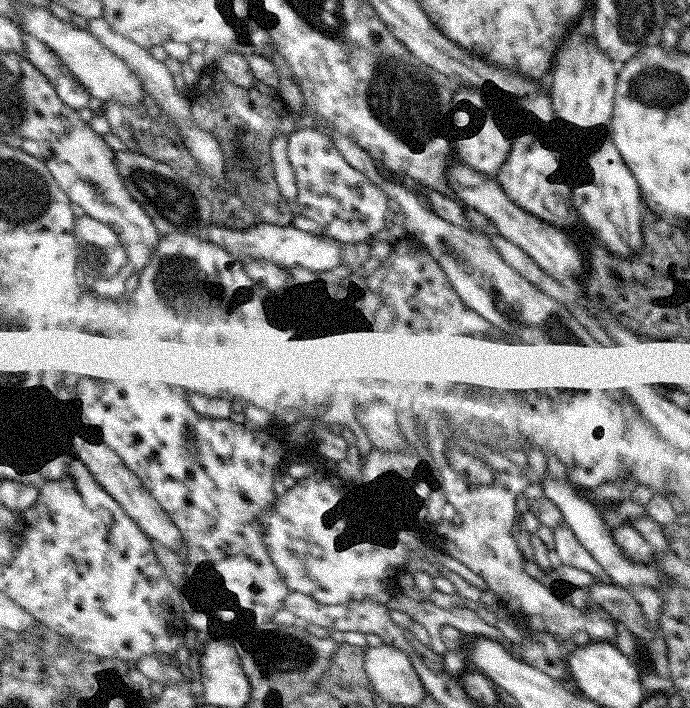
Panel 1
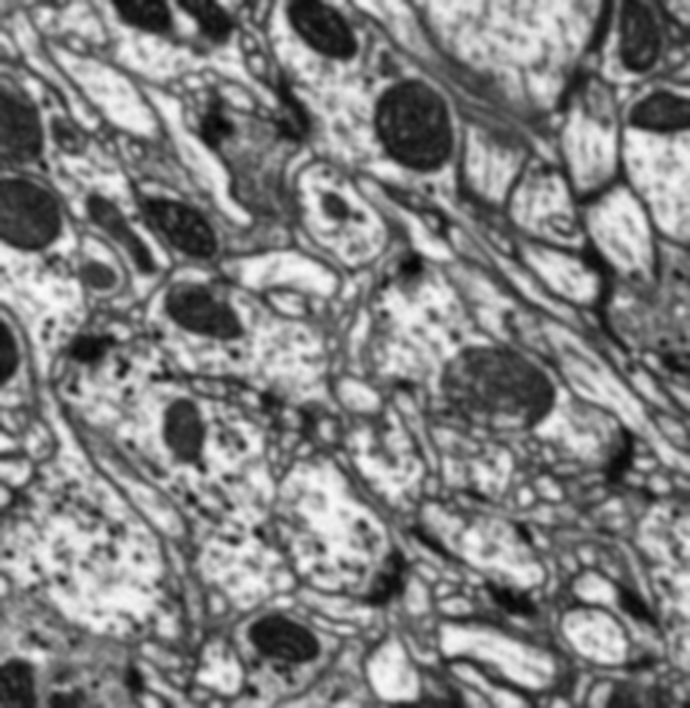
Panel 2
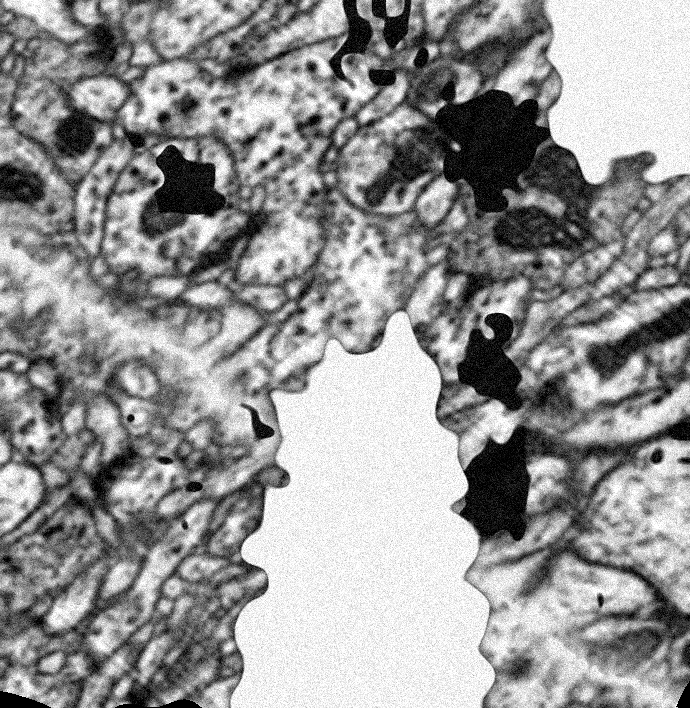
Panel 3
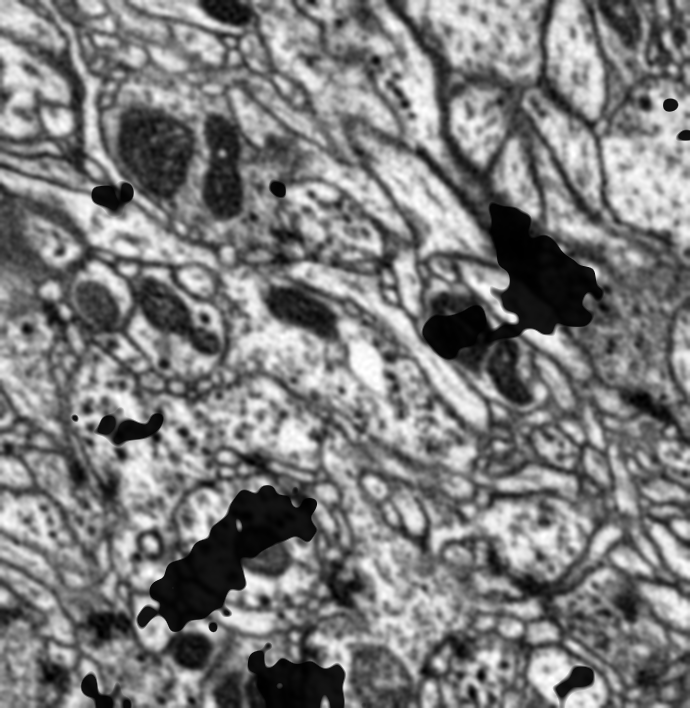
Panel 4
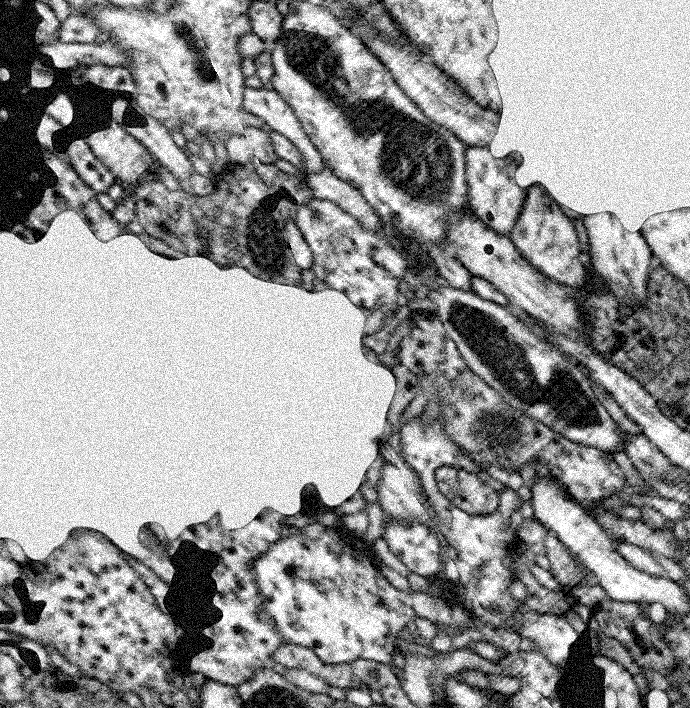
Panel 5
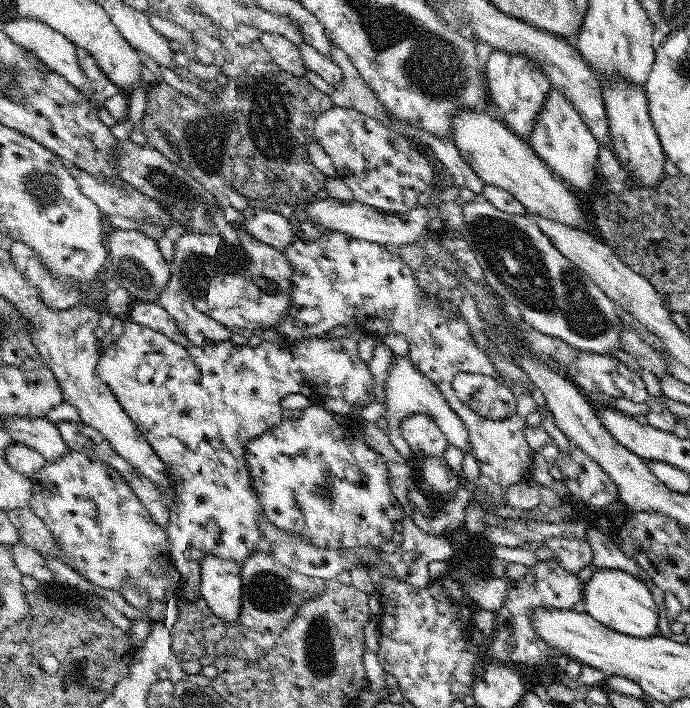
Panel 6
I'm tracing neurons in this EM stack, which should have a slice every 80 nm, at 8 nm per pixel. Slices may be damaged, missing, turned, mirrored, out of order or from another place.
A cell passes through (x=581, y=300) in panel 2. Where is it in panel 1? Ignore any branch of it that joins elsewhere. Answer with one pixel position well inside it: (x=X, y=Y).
(x=555, y=255)

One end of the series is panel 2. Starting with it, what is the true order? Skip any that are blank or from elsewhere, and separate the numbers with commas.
2, 1, 5, 6, 3, 4

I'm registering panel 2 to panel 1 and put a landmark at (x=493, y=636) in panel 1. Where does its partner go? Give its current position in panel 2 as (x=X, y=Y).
(x=485, y=618)

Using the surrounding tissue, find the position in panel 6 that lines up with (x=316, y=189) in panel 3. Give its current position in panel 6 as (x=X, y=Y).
(x=269, y=344)

